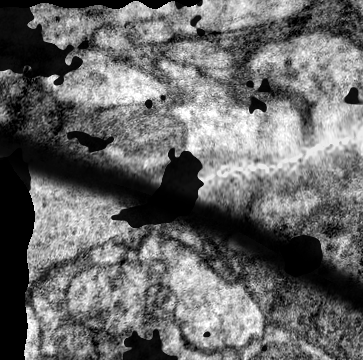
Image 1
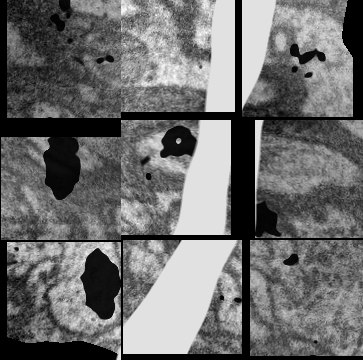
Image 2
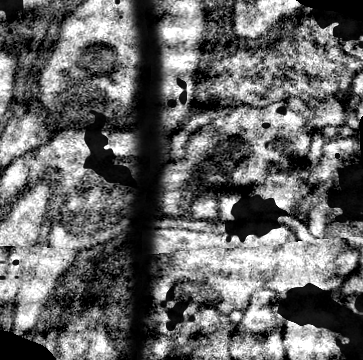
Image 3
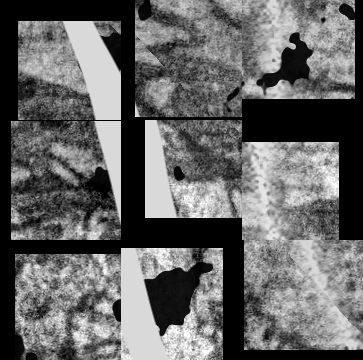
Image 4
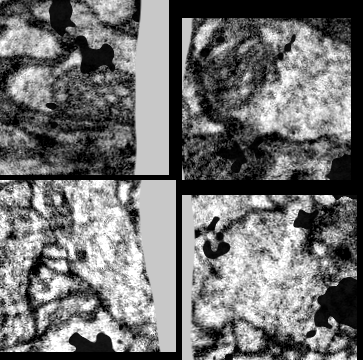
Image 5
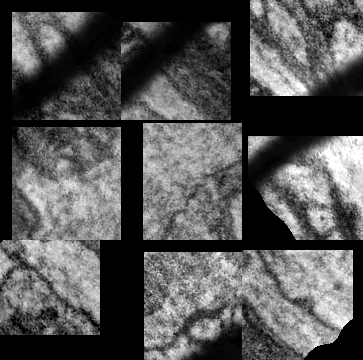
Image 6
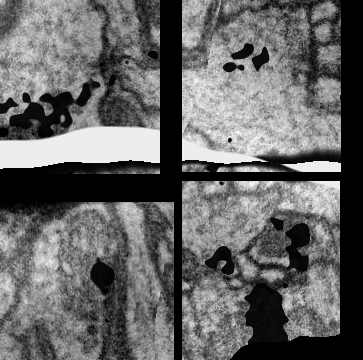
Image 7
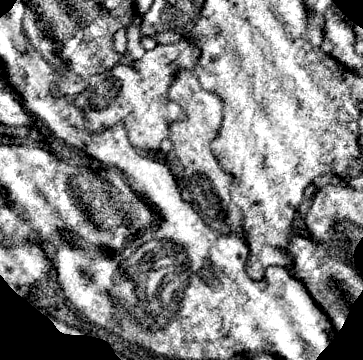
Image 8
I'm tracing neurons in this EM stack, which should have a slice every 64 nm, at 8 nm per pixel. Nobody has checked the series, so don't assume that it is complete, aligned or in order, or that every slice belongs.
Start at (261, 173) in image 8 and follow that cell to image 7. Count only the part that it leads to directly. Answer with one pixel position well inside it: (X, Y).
(243, 88)

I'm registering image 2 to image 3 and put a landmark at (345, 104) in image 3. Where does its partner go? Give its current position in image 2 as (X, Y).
(308, 343)

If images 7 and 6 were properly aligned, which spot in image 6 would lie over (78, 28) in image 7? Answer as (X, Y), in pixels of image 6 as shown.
(310, 278)

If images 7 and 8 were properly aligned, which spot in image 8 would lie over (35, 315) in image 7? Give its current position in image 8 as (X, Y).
(41, 226)

